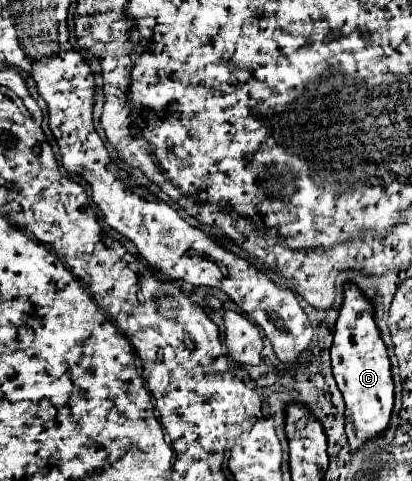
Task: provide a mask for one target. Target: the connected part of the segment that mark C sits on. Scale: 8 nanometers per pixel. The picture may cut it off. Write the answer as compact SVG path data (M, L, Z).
M345 284L345 300L335 324L335 340L331 346L331 364L335 382L345 398L345 434L351 454L357 454L367 442L385 436L395 402L395 386L387 348L373 320L373 306L353 284Z

